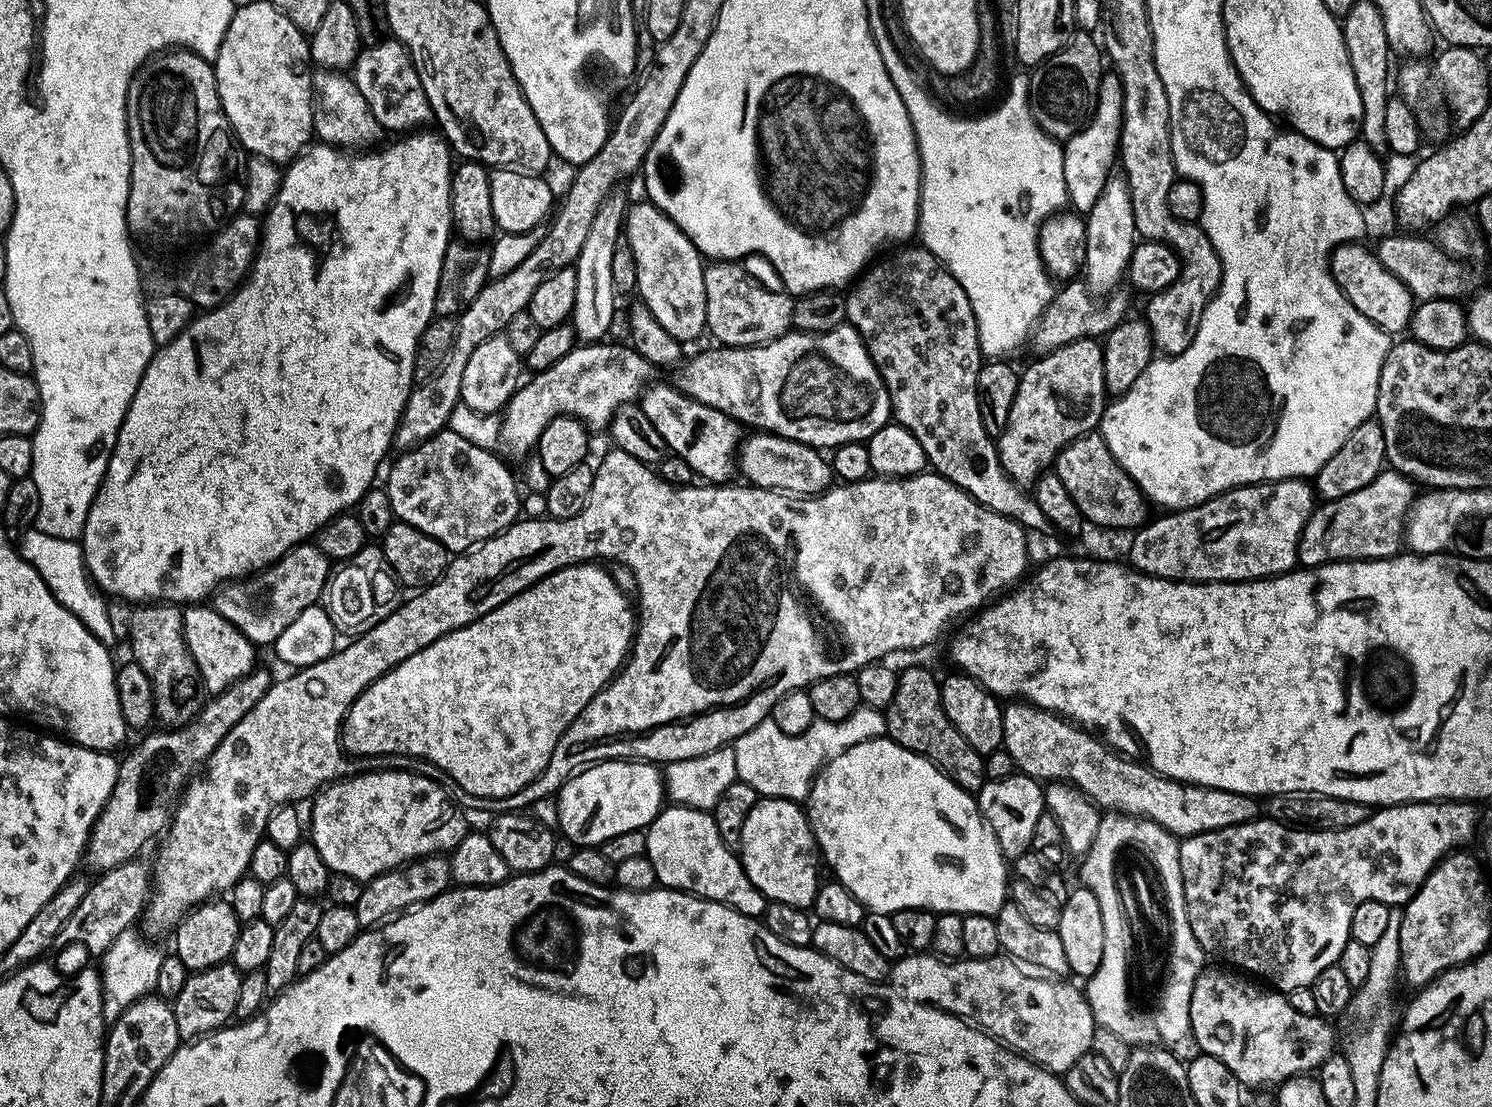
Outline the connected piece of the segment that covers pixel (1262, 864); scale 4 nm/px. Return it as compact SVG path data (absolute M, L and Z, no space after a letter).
M1441 800L1423 804L1394 804L1373 811L1366 822L1362 822L1358 826L1350 826L1346 830L1322 830L1317 832L1304 826L1289 826L1280 824L1276 820L1257 818L1238 826L1185 836L1179 841L1180 869L1182 870L1184 901L1188 911L1190 930L1194 930L1194 938L1209 957L1217 956L1218 959L1225 960L1225 962L1220 962L1239 970L1241 973L1251 974L1253 977L1265 976L1269 980L1267 983L1281 993L1287 994L1299 988L1309 987L1316 981L1318 974L1322 974L1322 970L1326 970L1331 964L1339 961L1342 946L1346 946L1346 942L1350 939L1350 918L1354 918L1354 910L1362 902L1373 900L1389 906L1407 904L1412 899L1413 894L1420 889L1426 877L1449 852L1468 846L1468 843L1472 840L1472 835L1476 832L1476 808L1475 803L1458 800Z

